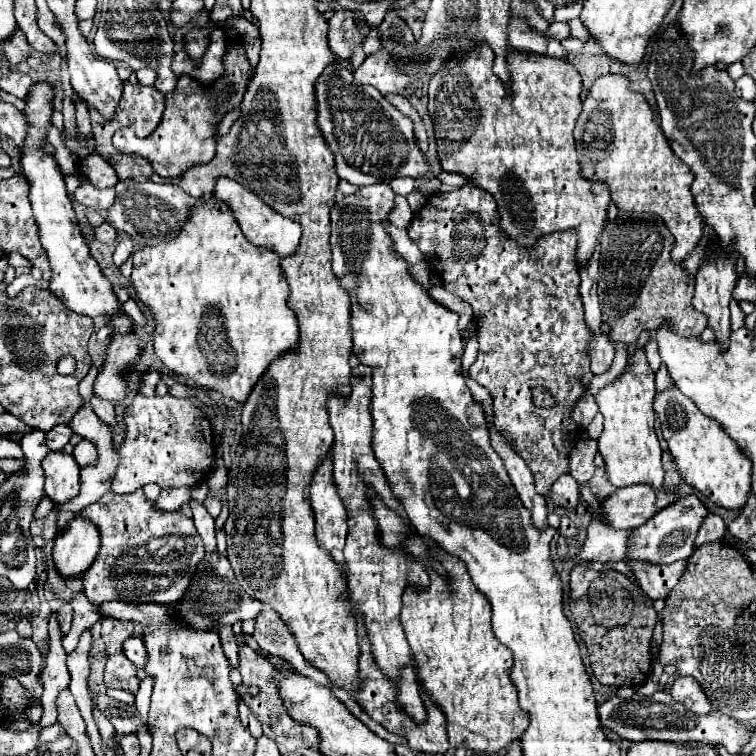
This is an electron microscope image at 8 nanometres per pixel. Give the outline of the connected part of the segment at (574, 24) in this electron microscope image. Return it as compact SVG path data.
M575 18L575 20L571 20L569 22L569 28L571 28L571 36L573 38L579 38L579 40L583 40L583 42L587 42L591 36L589 36L589 32L585 30L585 26L581 24L581 20L579 18Z

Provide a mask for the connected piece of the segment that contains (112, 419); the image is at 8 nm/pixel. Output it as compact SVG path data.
M95 396L91 399L91 406L96 413L105 423L111 426L115 426L118 424L118 420L115 414L115 410L113 405L106 400L102 400Z

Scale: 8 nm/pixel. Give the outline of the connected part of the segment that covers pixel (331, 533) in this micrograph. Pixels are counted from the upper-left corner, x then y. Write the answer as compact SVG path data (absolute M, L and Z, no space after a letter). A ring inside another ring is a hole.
M325 458L311 484L311 504L315 512L317 542L325 546L345 546L347 536L347 514L341 500L337 500L333 488L333 464Z

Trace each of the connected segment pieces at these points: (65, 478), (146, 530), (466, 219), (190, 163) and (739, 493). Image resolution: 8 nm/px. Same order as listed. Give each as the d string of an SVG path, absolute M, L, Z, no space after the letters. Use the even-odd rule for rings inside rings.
M49 452L41 462L45 472L45 494L53 502L67 502L79 494L79 464L71 454Z
M143 490L131 494L107 492L99 502L81 510L81 514L91 520L101 534L99 554L91 570L83 576L83 592L89 602L101 604L137 594L139 600L145 596L163 596L161 600L143 602L173 604L183 596L195 572L195 564L199 564L205 554L203 540L191 518L181 512L153 512L151 502L143 496ZM187 562L193 564L193 568L185 566Z
M465 184L453 192L435 192L429 196L425 206L413 216L407 232L423 252L431 272L437 272L443 278L443 288L471 304L477 324L479 354L469 368L469 376L491 392L497 428L509 436L513 448L517 448L529 464L537 492L547 496L555 482L553 478L569 472L567 458L583 432L581 426L571 420L573 404L583 396L583 392L587 392L593 378L587 356L591 332L583 320L583 304L579 300L581 280L575 262L577 240L573 232L555 232L553 236L545 236L533 252L519 252L517 244L501 236L501 230L497 230L497 206L493 204L493 196L489 196L489 192L481 192L475 184ZM535 386L551 390L557 406L537 408L531 400Z
M231 40L227 48L229 50L225 56L225 72L219 82L205 88L199 82L195 82L193 78L181 76L175 90L165 94L165 98L167 98L165 112L163 112L163 118L161 118L161 124L157 126L157 130L151 136L147 136L145 140L141 140L141 138L133 136L131 128L121 128L113 136L115 148L125 154L143 156L153 166L153 170L161 178L167 178L167 180L177 180L189 168L209 162L215 152L215 140L217 140L215 128L227 112L231 112L235 106L241 104L249 76L253 72L249 60L245 58L243 46L239 46L237 42Z
M677 388L655 396L655 412L659 414L663 440L667 442L669 454L673 456L683 482L725 510L741 510L751 494L751 464L741 456L737 444L729 440L723 428L701 414L699 408Z

